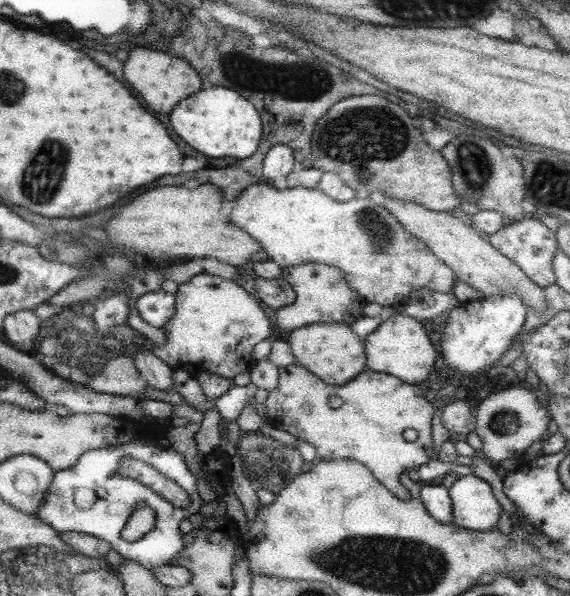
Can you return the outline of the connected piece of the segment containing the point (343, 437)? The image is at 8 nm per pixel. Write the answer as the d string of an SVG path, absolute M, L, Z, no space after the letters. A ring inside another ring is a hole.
M297 364L286 365L279 368L277 388L269 393L266 399L265 411L269 421L279 429L309 441L317 449L318 460L352 459L362 462L371 470L380 482L395 495L402 498L411 497L411 490L407 489L405 475L412 469L417 470L424 463L434 459L433 434L431 434L435 405L430 396L422 396L420 385L410 385L394 377L390 373L379 373L373 370L363 370L354 380L343 386L328 385L319 380L311 370ZM329 397L341 397L343 404L339 408L331 408ZM405 429L416 429L418 437L414 442L403 438Z

